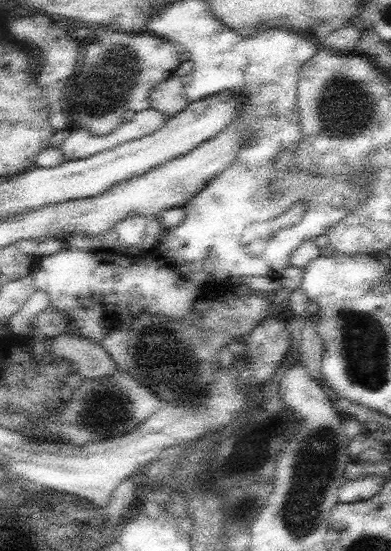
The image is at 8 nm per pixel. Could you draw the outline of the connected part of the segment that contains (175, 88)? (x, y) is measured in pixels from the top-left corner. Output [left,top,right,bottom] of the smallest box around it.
[150,74,190,119]

